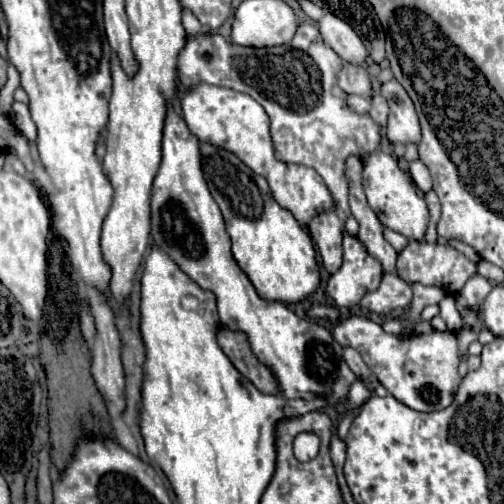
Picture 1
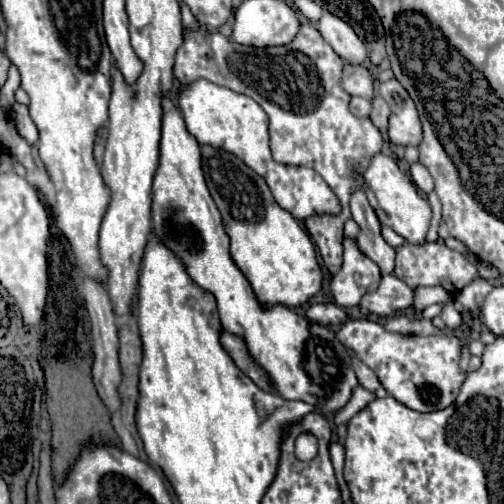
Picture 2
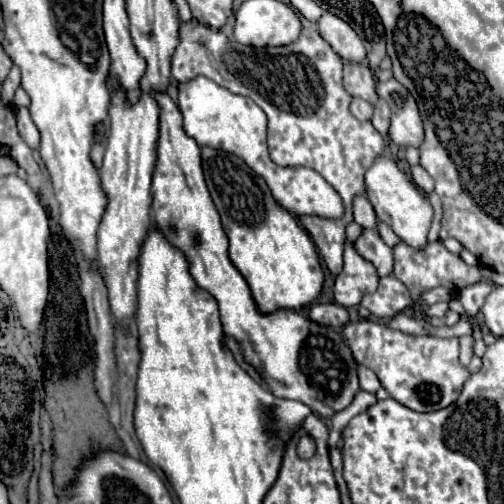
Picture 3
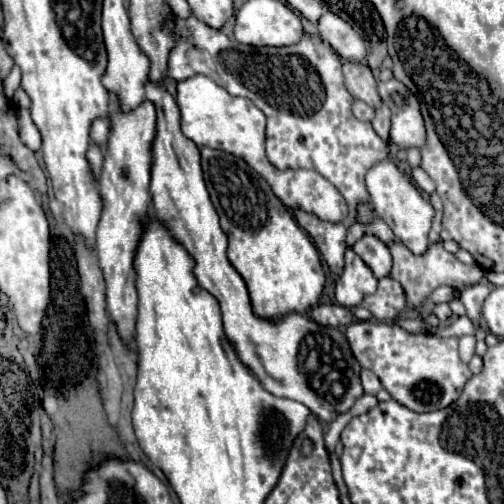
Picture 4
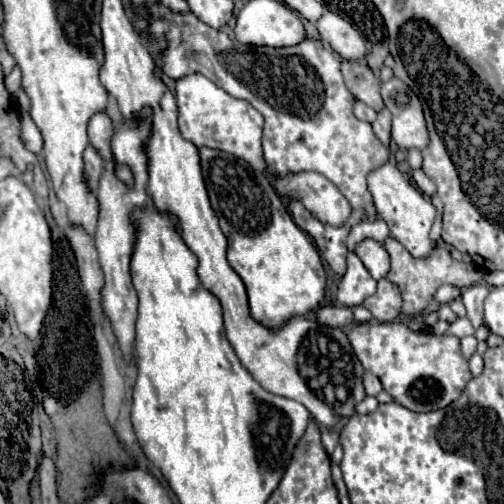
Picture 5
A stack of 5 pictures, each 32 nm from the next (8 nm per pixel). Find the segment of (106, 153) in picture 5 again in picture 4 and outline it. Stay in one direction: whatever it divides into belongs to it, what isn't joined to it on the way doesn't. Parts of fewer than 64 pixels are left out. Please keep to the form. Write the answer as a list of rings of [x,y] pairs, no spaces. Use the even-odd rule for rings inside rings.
[[[106,118],[94,120],[94,122],[92,122],[92,132],[90,132],[90,134],[92,134],[92,140],[94,140],[96,144],[104,146],[106,140],[108,140],[108,130],[110,130],[110,124],[108,124]]]

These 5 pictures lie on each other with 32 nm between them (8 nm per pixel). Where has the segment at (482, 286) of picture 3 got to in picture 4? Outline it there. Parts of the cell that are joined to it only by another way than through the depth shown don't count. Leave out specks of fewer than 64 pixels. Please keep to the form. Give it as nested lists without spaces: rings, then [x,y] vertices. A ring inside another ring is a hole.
[[[486,282],[472,284],[460,292],[460,300],[466,308],[468,318],[474,322],[474,326],[478,326],[476,322],[480,320],[480,310],[482,310],[482,304],[488,294],[490,294],[490,284],[486,284]]]

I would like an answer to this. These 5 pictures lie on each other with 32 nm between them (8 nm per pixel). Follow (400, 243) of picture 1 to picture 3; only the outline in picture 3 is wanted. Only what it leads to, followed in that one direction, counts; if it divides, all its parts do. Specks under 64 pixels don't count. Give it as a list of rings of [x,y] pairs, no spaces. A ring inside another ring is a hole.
[[[380,222],[380,224],[378,224],[378,232],[380,232],[382,240],[384,240],[388,246],[396,246],[396,244],[400,244],[400,242],[402,242],[402,240],[392,232],[392,228],[388,228],[384,222]]]

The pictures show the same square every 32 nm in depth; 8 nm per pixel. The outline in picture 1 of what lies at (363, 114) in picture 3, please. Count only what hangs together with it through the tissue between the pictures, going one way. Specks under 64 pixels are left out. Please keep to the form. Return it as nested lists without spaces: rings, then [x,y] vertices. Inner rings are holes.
[[[350,94],[350,96],[346,98],[346,102],[348,102],[348,106],[350,106],[354,112],[358,112],[358,114],[364,114],[364,112],[370,110],[370,100],[368,100],[368,98]]]

